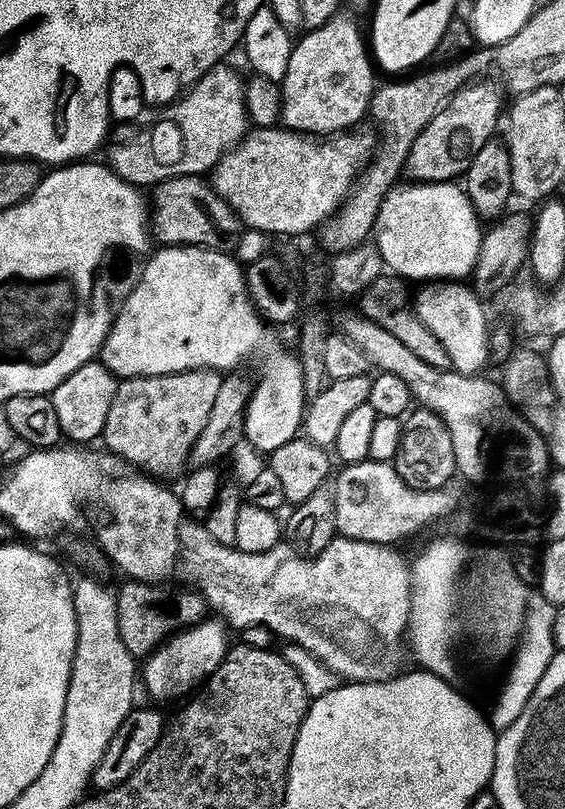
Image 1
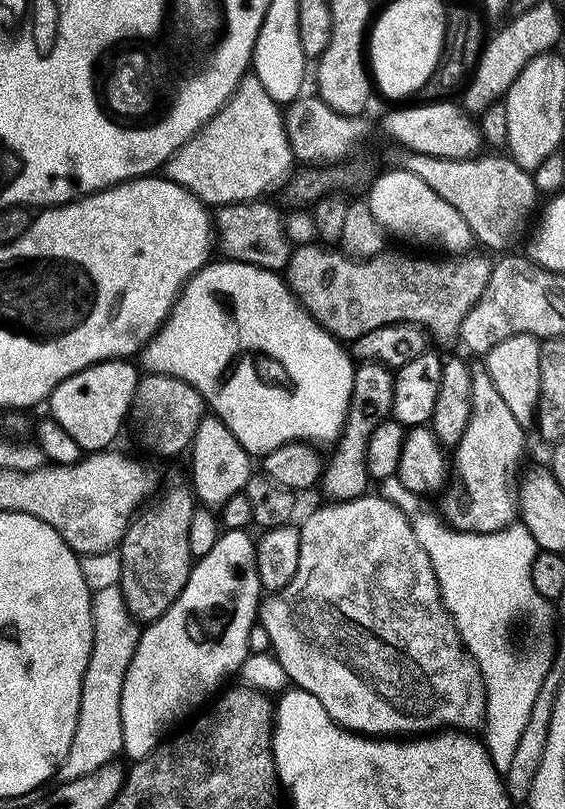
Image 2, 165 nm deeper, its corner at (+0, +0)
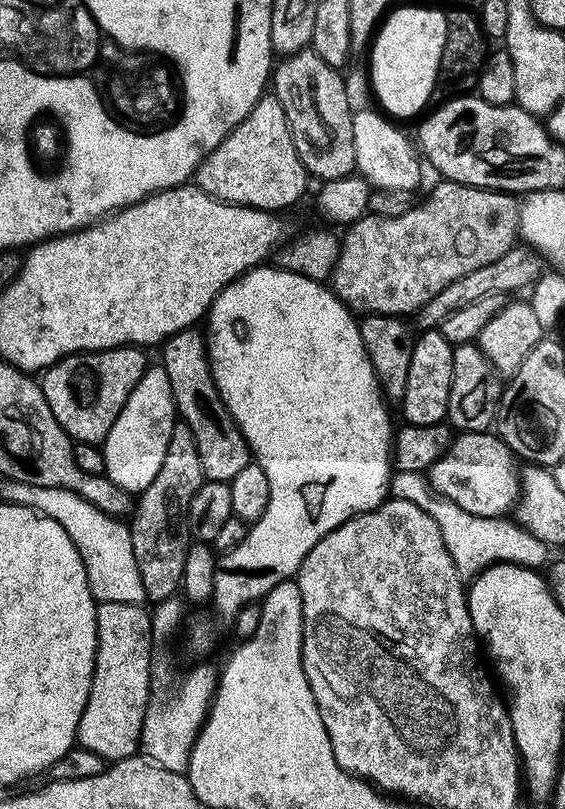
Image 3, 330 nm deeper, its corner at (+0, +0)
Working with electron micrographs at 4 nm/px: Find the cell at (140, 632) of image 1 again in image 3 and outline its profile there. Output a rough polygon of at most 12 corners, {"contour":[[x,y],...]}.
{"contour":[[190,426],[130,516],[149,601],[181,591],[188,511],[205,481]]}

